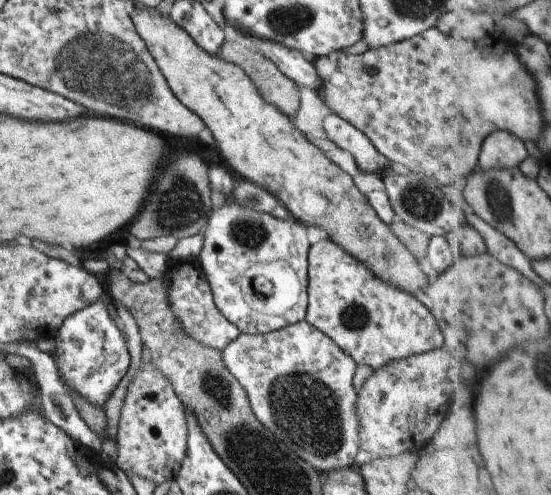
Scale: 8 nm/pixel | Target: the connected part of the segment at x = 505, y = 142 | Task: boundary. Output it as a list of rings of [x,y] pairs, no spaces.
[[[492,133],[484,141],[481,151],[481,166],[484,169],[516,169],[528,157],[524,141],[510,133]]]

